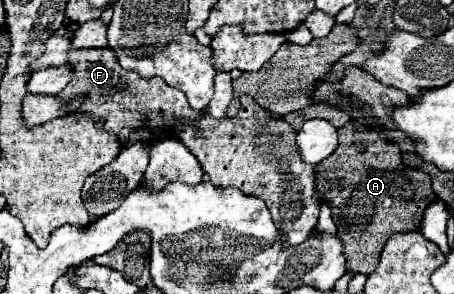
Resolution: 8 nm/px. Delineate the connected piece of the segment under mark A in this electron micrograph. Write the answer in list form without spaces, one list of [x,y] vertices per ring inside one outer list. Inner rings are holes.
[[[348,122],[346,126],[342,126],[338,130],[338,138],[340,144],[334,150],[334,154],[330,154],[326,160],[322,160],[318,164],[318,182],[316,182],[316,190],[320,194],[322,200],[330,202],[332,206],[332,214],[334,220],[338,222],[338,232],[340,238],[346,246],[346,258],[348,258],[348,270],[358,270],[360,274],[372,274],[380,262],[380,252],[386,244],[386,240],[396,234],[396,232],[416,232],[420,228],[424,210],[436,202],[436,194],[432,190],[430,184],[430,176],[422,170],[410,168],[404,164],[400,148],[388,140],[384,140],[378,132],[374,132],[372,128],[364,126],[362,122]],[[340,180],[350,180],[348,188],[344,188],[340,184]]]

